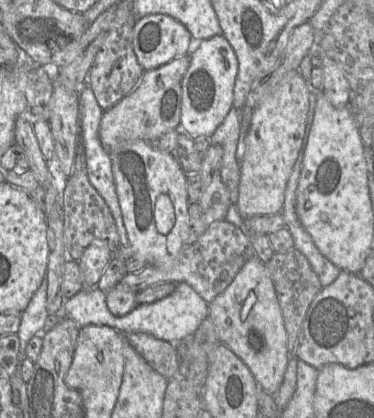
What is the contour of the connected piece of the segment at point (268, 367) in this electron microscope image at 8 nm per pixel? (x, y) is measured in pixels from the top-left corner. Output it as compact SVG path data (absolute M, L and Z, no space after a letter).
M258 257L251 258L228 287L209 303L220 343L228 346L250 369L259 386L275 395L290 359L282 311L270 274Z

